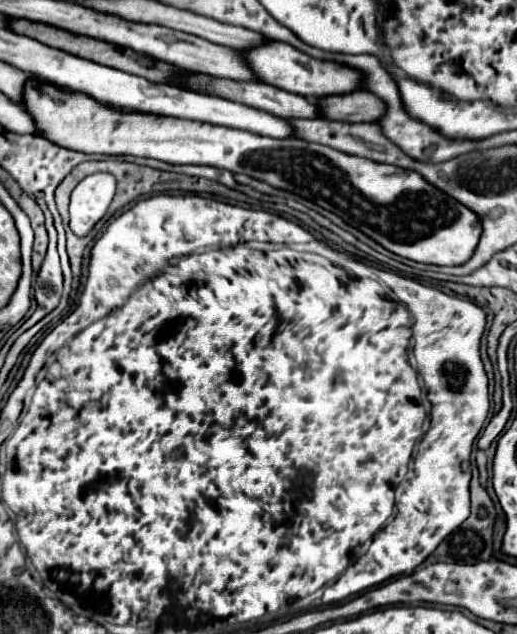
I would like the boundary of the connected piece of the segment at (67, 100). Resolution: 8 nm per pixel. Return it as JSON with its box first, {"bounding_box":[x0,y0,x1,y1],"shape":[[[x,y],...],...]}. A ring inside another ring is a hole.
{"bounding_box":[22,79,482,265],"shape":[[[26,79],[22,107],[32,117],[38,133],[60,147],[82,153],[150,157],[172,165],[210,165],[230,173],[242,171],[252,179],[320,205],[384,249],[418,263],[462,265],[472,257],[480,239],[482,227],[478,215],[432,187],[422,175],[396,165],[334,151],[320,143],[272,139],[202,121],[122,111],[86,93],[68,91],[54,83],[40,83],[38,79]]]}

